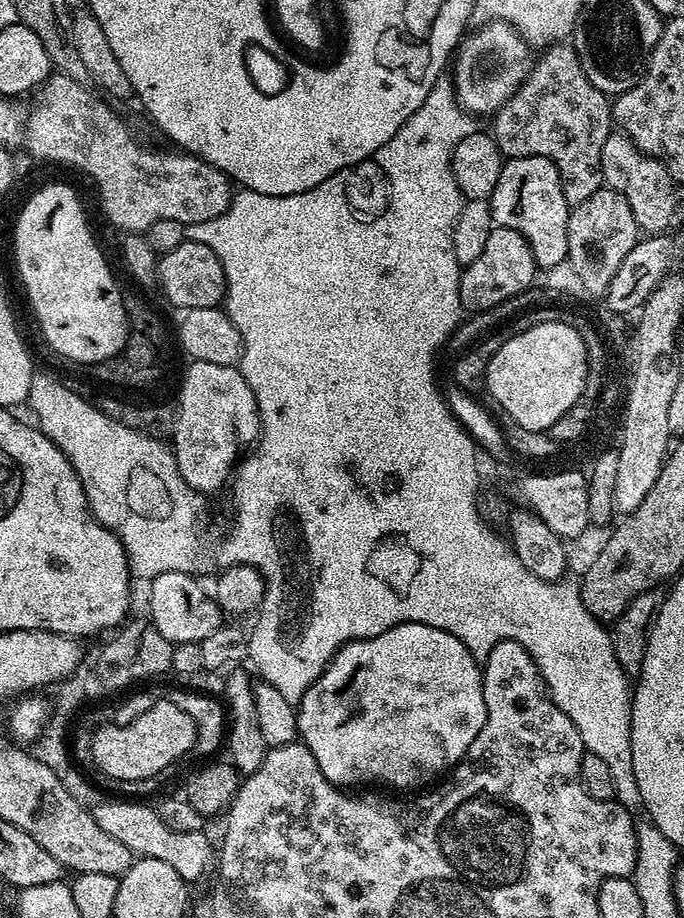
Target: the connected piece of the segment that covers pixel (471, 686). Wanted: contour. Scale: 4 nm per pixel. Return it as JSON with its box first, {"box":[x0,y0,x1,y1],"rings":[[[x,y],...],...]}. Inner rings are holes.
{"box":[296,624,485,788],"rings":[[[399,624],[369,640],[343,644],[296,708],[299,739],[314,754],[322,774],[337,786],[385,780],[392,788],[420,788],[464,759],[485,722],[481,665],[457,636],[425,624]]]}

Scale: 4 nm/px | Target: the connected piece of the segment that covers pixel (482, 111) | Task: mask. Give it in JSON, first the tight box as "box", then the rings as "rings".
{"box":[454,20,534,118],"rings":[[[490,20],[481,23],[479,27],[476,33],[473,31],[461,43],[455,53],[454,91],[457,100],[460,101],[460,107],[465,112],[483,118],[499,112],[500,107],[515,94],[532,68],[534,52],[520,37],[519,32],[505,20]]]}

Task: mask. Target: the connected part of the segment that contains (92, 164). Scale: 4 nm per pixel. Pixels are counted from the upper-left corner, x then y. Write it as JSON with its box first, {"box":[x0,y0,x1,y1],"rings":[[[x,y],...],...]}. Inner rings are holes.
{"box":[26,74,234,234],"rings":[[[59,74],[49,75],[40,85],[36,109],[33,112],[31,109],[26,120],[26,145],[34,159],[49,160],[52,164],[69,164],[85,172],[96,183],[105,218],[114,227],[121,228],[124,234],[147,233],[148,228],[154,226],[154,222],[162,222],[162,218],[170,218],[187,226],[218,218],[218,214],[226,211],[234,195],[234,184],[225,172],[180,150],[155,152],[152,148],[140,148],[131,130],[116,117],[115,110],[106,101],[96,100],[95,94],[88,91],[92,90]]]}

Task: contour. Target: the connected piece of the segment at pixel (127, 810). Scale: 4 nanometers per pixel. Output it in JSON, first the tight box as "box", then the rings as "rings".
{"box":[91,798,214,882],"rings":[[[128,798],[111,799],[105,799],[93,807],[91,814],[98,822],[98,826],[106,830],[106,834],[118,838],[122,846],[131,850],[133,857],[149,856],[158,858],[158,862],[167,862],[168,865],[174,866],[174,870],[178,870],[178,874],[182,874],[184,880],[189,882],[202,879],[211,868],[213,871],[214,848],[212,852],[212,844],[208,841],[207,831],[182,834],[182,830],[170,830],[170,826],[162,822],[162,818],[151,803],[140,804],[144,802],[133,802]]]}

